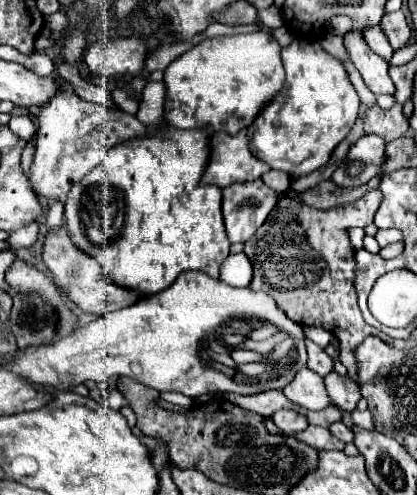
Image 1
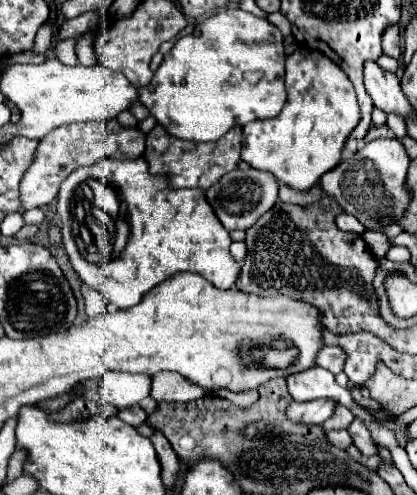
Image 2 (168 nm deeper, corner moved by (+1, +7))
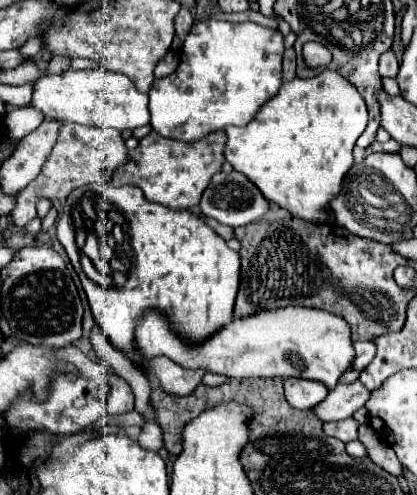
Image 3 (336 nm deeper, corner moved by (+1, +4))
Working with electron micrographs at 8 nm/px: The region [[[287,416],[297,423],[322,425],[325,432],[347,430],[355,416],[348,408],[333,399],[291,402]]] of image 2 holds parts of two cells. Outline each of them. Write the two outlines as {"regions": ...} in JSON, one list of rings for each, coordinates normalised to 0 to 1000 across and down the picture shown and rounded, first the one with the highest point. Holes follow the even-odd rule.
{"regions":[[[[758,806],[741,812],[698,812],[688,840],[712,855],[772,859],[801,838],[808,814],[799,806]]],[[[808,814],[801,838],[794,840],[794,846],[782,848],[782,853],[772,857],[772,865],[777,865],[782,875],[794,869],[832,869],[849,844],[849,836],[844,836],[835,824],[830,824],[825,818],[818,818],[815,814]]]]}

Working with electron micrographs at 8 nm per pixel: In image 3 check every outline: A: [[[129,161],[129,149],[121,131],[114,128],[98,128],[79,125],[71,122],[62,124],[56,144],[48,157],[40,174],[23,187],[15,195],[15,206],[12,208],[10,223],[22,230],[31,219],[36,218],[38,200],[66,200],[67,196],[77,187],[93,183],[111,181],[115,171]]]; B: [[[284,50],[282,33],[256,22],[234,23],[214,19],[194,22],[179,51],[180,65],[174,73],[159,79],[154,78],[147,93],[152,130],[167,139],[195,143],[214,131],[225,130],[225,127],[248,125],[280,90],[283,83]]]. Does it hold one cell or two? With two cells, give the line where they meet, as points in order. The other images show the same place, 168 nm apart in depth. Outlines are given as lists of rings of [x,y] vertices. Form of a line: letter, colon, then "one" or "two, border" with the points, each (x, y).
A: one
B: one

